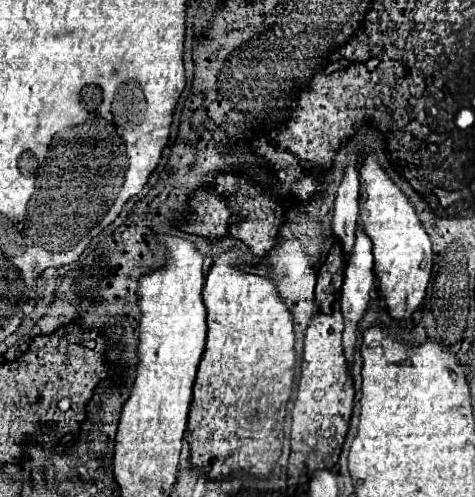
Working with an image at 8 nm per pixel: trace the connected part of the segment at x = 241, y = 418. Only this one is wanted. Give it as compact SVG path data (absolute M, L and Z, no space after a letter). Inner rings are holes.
M235 246L225 250L211 266L203 300L207 306L207 346L199 362L189 412L191 464L203 468L209 478L227 478L233 470L245 468L255 476L267 476L283 448L283 418L293 386L295 350L293 350L293 314L277 292L277 282L269 276L257 276L237 268L243 252Z

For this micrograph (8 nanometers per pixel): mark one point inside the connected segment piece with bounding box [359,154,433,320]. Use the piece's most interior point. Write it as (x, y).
(403, 257)

